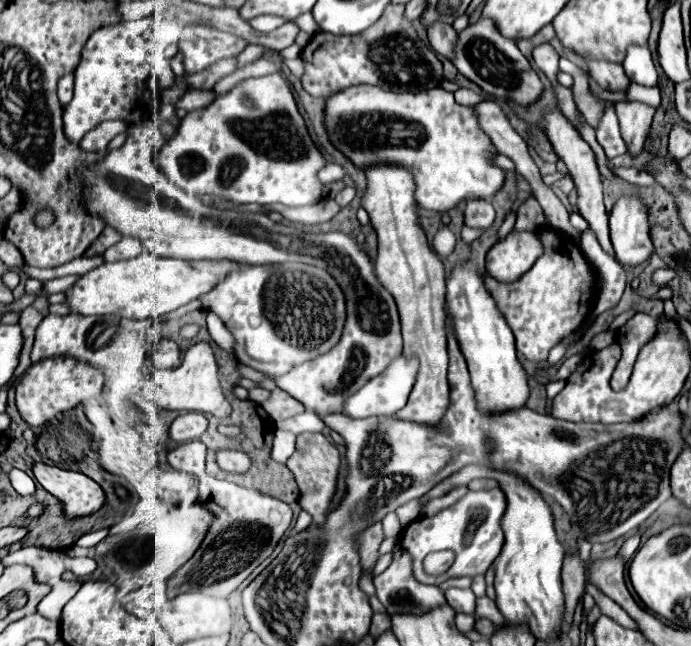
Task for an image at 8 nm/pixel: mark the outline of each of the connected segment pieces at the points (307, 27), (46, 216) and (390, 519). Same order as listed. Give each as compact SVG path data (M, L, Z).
M304 13L304 15L296 17L296 19L294 19L294 23L296 23L302 31L306 31L306 33L310 33L310 35L314 35L314 33L318 31L318 25L316 25L316 21L314 21L312 13Z
M40 209L40 211L36 211L36 215L34 215L34 225L36 227L46 227L46 225L52 225L54 223L54 213L50 211L50 209Z
M388 513L382 520L382 525L385 537L398 536L398 533L400 533L400 523L398 523L396 513Z

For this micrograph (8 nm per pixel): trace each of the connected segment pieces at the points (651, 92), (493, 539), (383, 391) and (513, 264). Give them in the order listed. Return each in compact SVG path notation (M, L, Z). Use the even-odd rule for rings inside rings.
M630 83L628 91L626 91L626 97L642 101L642 103L648 103L652 107L660 105L660 91L658 91L658 87L644 87L644 85Z
M502 489L468 491L460 501L442 509L434 517L422 515L414 523L410 523L402 531L400 543L402 543L402 549L408 551L412 557L412 571L416 581L428 583L428 585L440 585L450 577L462 577L462 575L476 577L480 573L486 573L486 569L500 555L500 549L504 545L504 531L500 525L504 511L506 511L506 495L502 493ZM444 549L454 551L456 555L454 565L442 575L428 575L422 567L424 557L432 551L444 551Z
M398 357L378 377L370 379L360 391L344 401L344 413L348 417L372 417L394 415L406 405L414 379L414 363L406 357Z
M512 231L506 239L494 243L486 255L486 273L500 283L518 281L542 255L542 243L536 233Z

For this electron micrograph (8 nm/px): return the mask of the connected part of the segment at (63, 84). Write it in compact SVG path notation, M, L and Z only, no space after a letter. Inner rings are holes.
M66 73L58 81L58 99L60 99L62 105L66 105L72 99L72 81L74 81L74 75L72 73Z

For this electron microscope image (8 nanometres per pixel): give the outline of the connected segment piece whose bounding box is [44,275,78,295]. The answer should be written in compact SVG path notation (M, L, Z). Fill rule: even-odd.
M72 275L72 277L60 277L60 279L50 279L50 281L44 281L44 291L48 295L52 293L62 293L66 291L70 285L74 285L74 281L78 279L78 275Z

